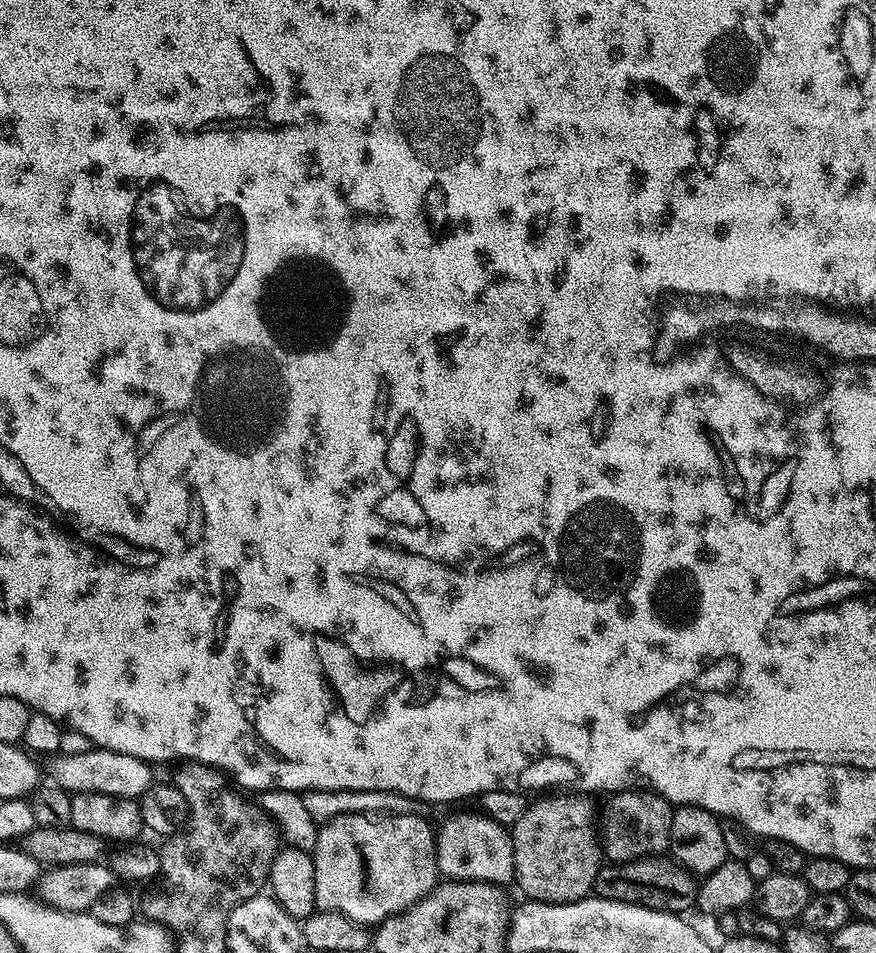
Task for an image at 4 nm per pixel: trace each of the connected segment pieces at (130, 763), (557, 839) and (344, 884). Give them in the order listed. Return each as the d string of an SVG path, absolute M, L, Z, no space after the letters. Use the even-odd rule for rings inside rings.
M93 747L86 754L66 754L60 752L47 761L51 779L60 788L65 788L70 794L77 792L97 792L121 796L127 800L136 800L154 783L152 777L153 765L146 760L139 760L130 754L115 752L109 748Z
M544 794L541 800L533 799L527 810L510 826L516 863L514 880L517 885L520 883L527 899L547 904L569 904L584 899L593 891L596 875L602 867L602 836L598 831L598 808L596 812L596 804L592 801L595 799L591 795L556 795L560 794Z
M344 813L336 816L332 820L327 820L319 825L317 834L317 844L311 850L312 861L314 862L314 894L316 895L316 906L321 912L340 912L346 918L365 926L378 926L386 918L398 916L407 908L417 904L424 896L427 896L438 883L438 873L436 871L436 832L428 825L429 821L425 817L417 814L395 815L395 814L369 814Z

